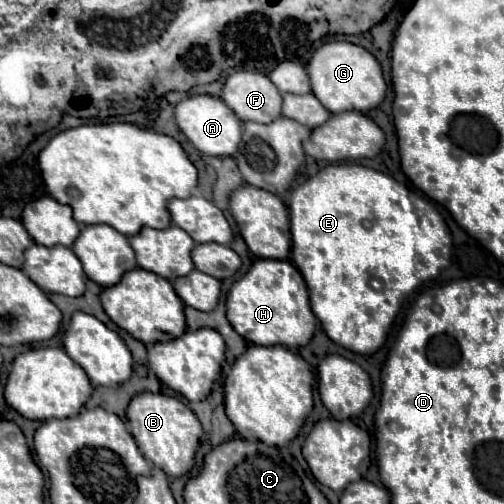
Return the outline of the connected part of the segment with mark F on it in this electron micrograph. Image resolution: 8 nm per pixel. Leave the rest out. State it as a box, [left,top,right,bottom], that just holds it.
[221,71,281,123]

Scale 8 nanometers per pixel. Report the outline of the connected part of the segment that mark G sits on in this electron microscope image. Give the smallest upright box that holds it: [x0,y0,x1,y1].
[307,41,387,115]

